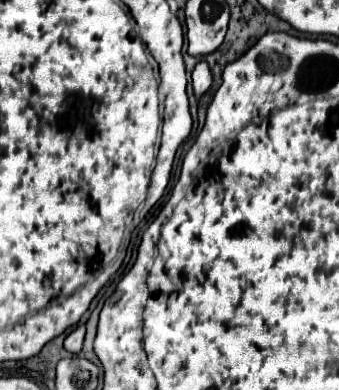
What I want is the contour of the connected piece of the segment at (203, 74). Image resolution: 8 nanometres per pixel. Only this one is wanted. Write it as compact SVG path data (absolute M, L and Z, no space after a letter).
M198 63L192 71L192 85L194 85L194 95L200 99L204 93L210 91L212 87L212 73L206 63Z

